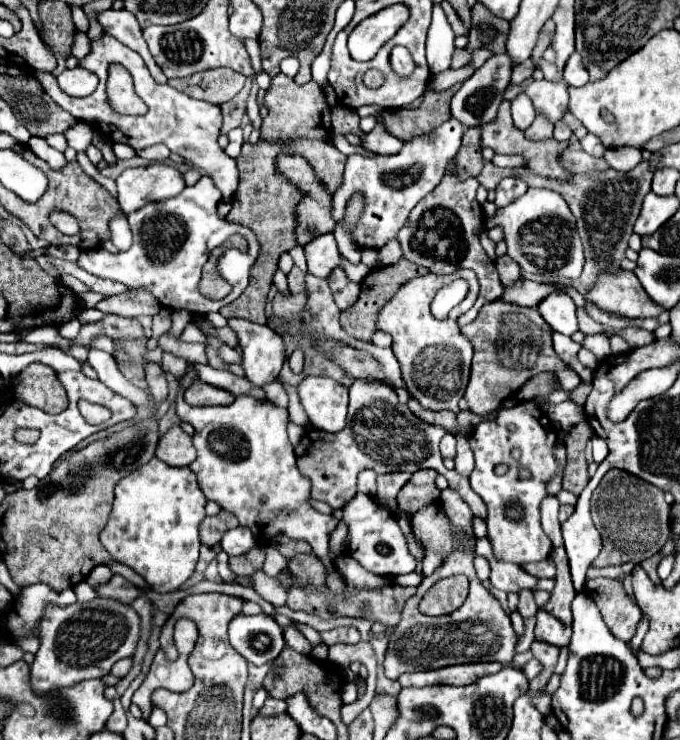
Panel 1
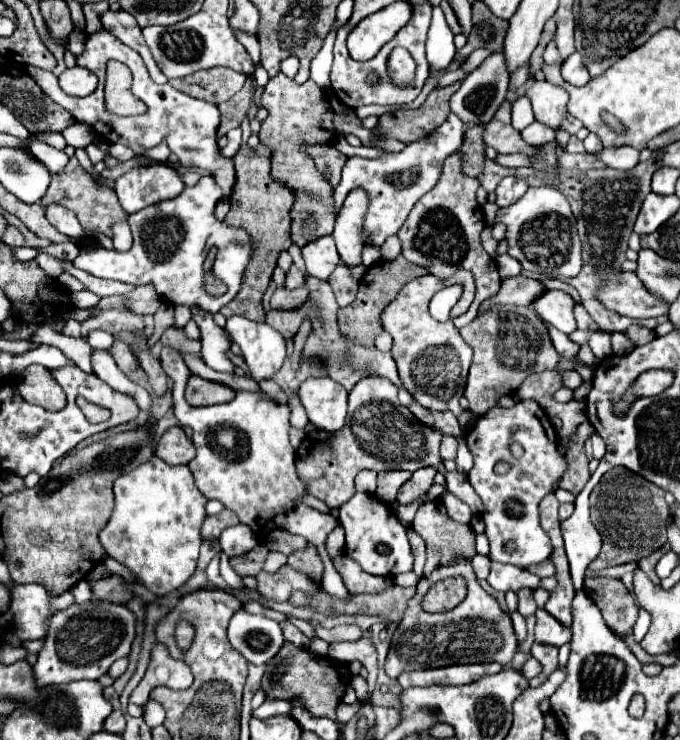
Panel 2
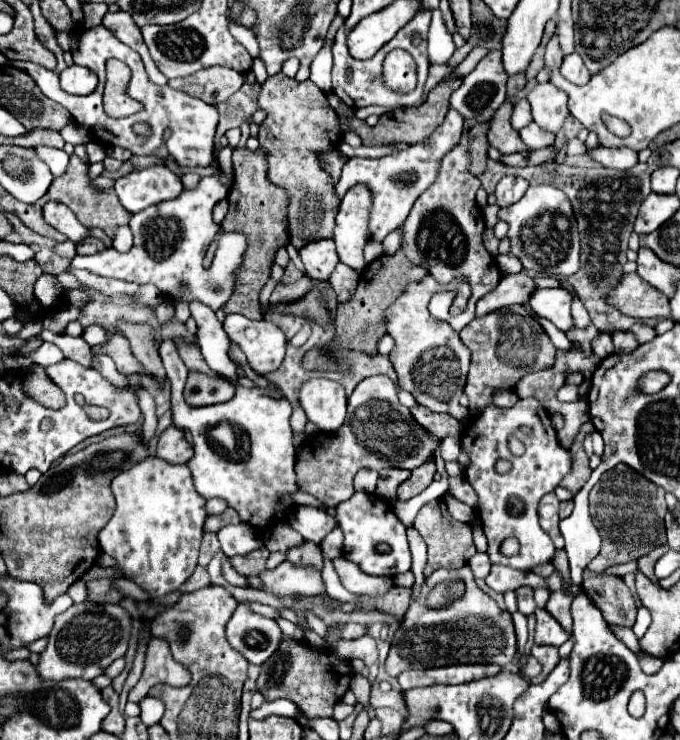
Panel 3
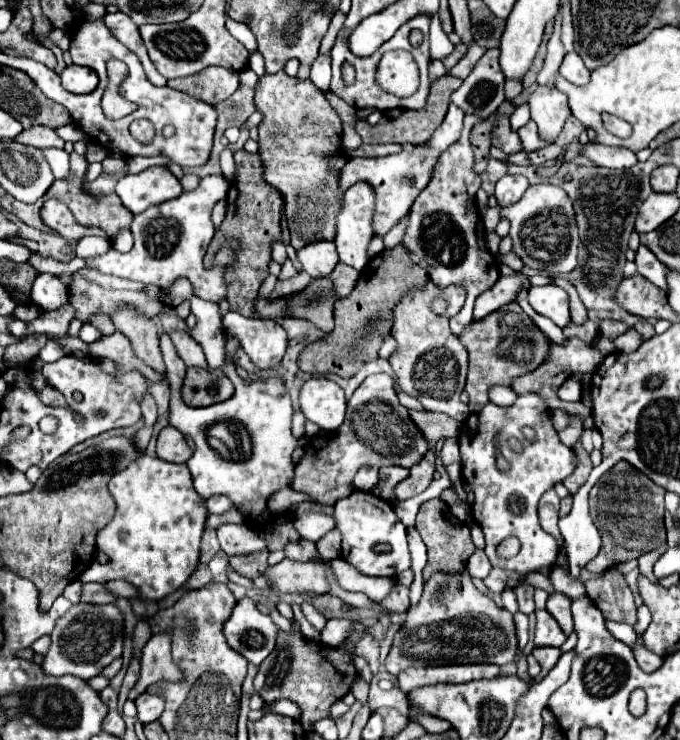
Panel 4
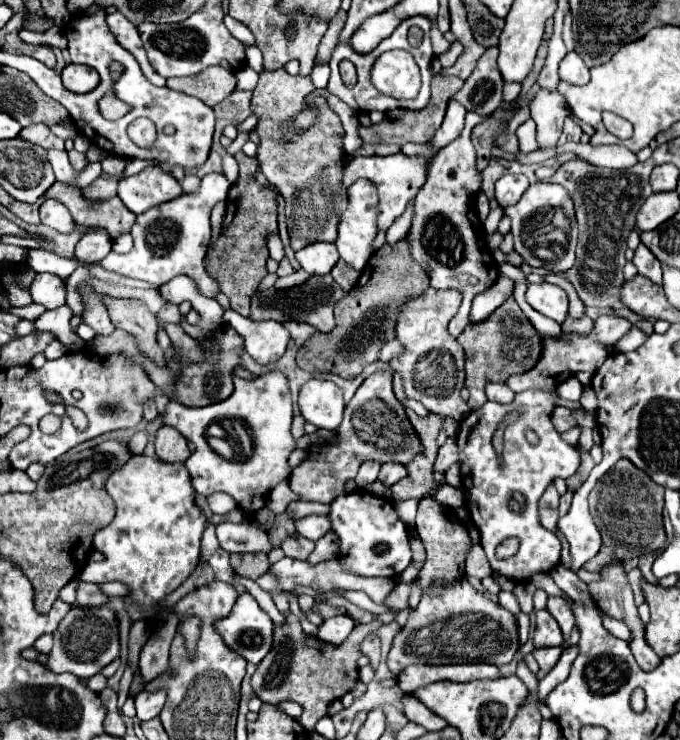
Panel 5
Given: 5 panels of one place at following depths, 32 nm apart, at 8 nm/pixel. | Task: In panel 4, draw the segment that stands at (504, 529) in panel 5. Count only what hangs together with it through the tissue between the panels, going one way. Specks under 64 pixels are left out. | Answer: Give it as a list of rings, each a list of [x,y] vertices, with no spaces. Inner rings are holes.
[[[528,392],[518,396],[516,402],[508,408],[488,402],[480,412],[474,412],[466,418],[458,436],[458,444],[462,458],[462,480],[474,492],[474,502],[470,506],[472,516],[484,532],[484,552],[492,566],[518,572],[520,576],[553,567],[560,554],[560,546],[556,538],[544,532],[538,522],[538,500],[548,488],[574,472],[576,464],[570,464],[570,460],[576,460],[576,452],[560,442],[558,432],[550,422],[550,408],[546,400],[540,394]],[[524,428],[534,430],[534,442],[526,440]],[[496,436],[500,438],[500,454],[510,464],[508,470],[498,470],[496,466]],[[510,438],[516,438],[522,444],[522,452],[514,452],[510,448]],[[508,536],[516,536],[522,546],[514,558],[504,560],[496,556],[496,546]]]

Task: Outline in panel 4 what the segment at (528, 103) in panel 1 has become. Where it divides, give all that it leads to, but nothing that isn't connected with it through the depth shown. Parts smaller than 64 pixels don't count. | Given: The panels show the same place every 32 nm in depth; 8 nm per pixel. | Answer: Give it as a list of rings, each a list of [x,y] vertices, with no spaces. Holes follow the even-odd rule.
[[[523,103],[515,107],[514,112],[510,116],[510,126],[513,131],[517,131],[531,119],[530,108],[527,103]]]

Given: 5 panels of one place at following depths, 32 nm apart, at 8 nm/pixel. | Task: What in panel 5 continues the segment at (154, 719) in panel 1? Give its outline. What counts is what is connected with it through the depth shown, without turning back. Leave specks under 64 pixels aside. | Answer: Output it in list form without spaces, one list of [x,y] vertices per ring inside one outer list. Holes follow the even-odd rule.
[[[160,688],[156,692],[140,692],[136,696],[138,720],[152,720],[152,718],[156,718],[160,714],[164,702],[166,702],[166,688]]]

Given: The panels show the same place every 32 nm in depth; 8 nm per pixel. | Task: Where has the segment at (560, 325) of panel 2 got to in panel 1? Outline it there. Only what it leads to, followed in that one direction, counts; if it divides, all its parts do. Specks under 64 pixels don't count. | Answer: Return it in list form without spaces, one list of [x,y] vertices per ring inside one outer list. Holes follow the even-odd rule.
[[[552,292],[536,306],[540,316],[552,326],[552,330],[572,336],[578,330],[576,322],[576,304],[564,292]]]

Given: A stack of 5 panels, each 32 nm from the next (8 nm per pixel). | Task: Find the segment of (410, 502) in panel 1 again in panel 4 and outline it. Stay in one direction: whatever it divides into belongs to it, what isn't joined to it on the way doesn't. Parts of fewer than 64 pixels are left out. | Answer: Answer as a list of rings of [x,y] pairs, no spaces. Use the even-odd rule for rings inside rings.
[[[430,448],[422,460],[418,460],[412,468],[410,468],[410,476],[404,478],[398,486],[396,486],[396,500],[406,500],[412,498],[420,492],[424,492],[430,482],[432,482],[432,474],[436,470],[436,450]]]

